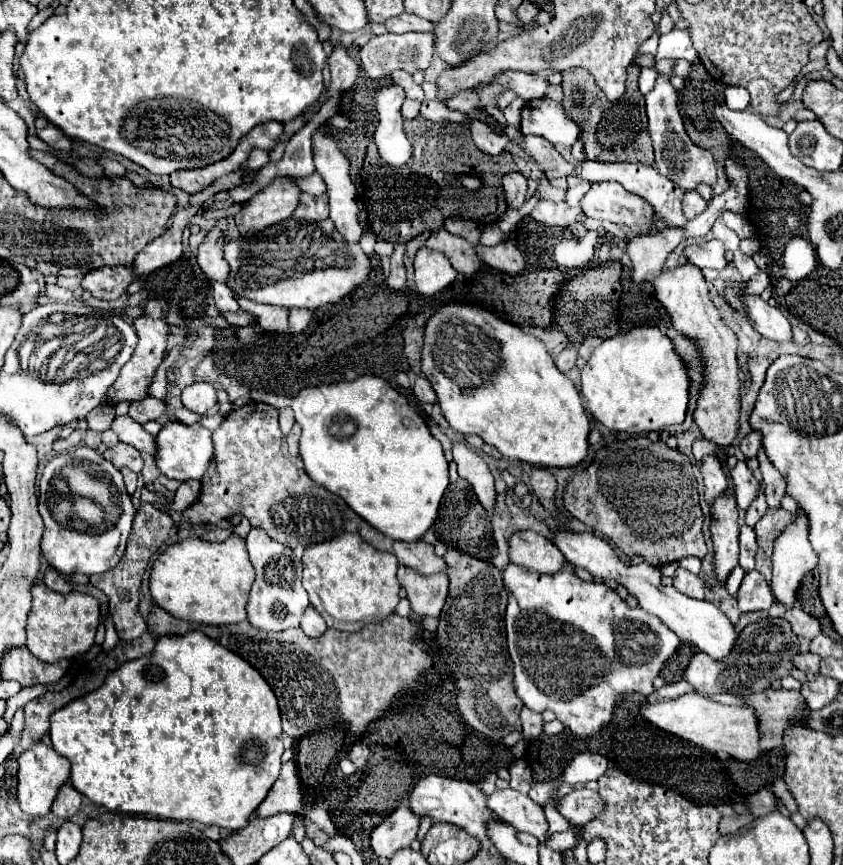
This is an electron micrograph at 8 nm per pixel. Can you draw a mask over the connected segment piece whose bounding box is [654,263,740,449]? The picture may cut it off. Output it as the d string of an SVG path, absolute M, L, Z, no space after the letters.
M684 263L674 267L672 271L662 271L654 279L654 289L658 301L666 307L672 317L672 325L684 337L688 337L702 355L704 361L704 381L700 387L700 397L694 411L694 421L700 427L702 435L722 449L728 447L738 433L738 411L740 411L740 379L738 379L738 363L736 363L736 335L720 321L716 307L708 297L708 283L704 281L702 271Z

